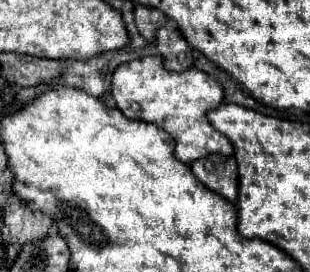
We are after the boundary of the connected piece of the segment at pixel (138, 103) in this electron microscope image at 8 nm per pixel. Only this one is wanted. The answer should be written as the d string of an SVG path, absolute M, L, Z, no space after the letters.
M148 55L122 63L112 75L112 97L116 107L128 119L140 119L164 129L176 141L176 157L180 161L192 163L210 153L234 155L232 143L206 119L210 109L224 103L222 83L196 67L182 73L166 71L164 57L160 55Z

